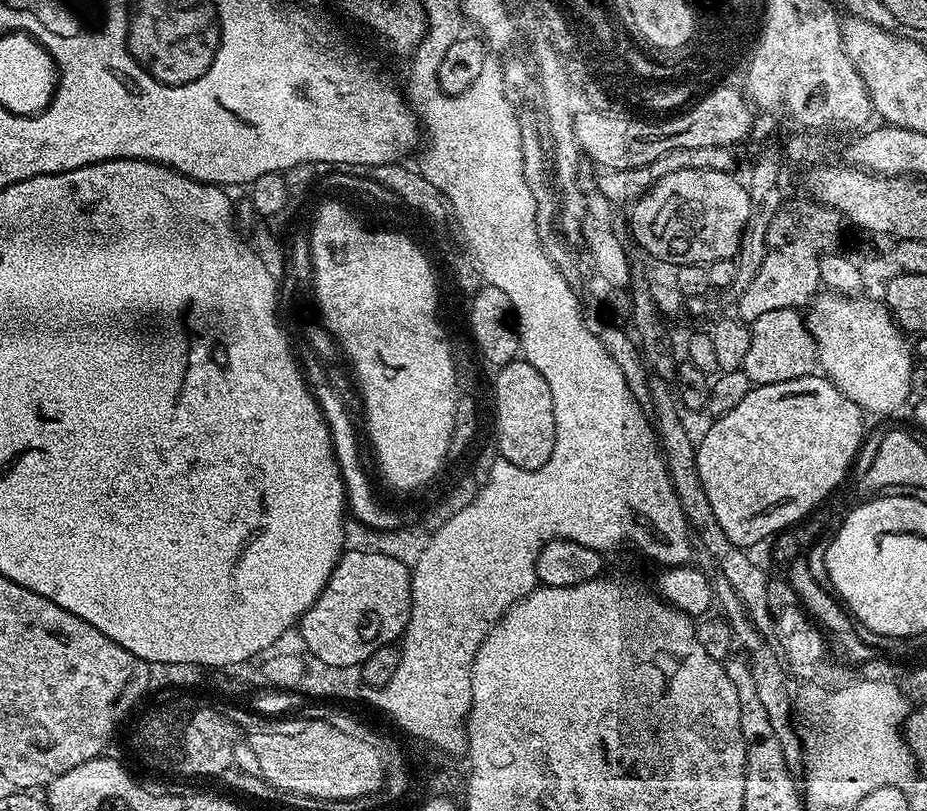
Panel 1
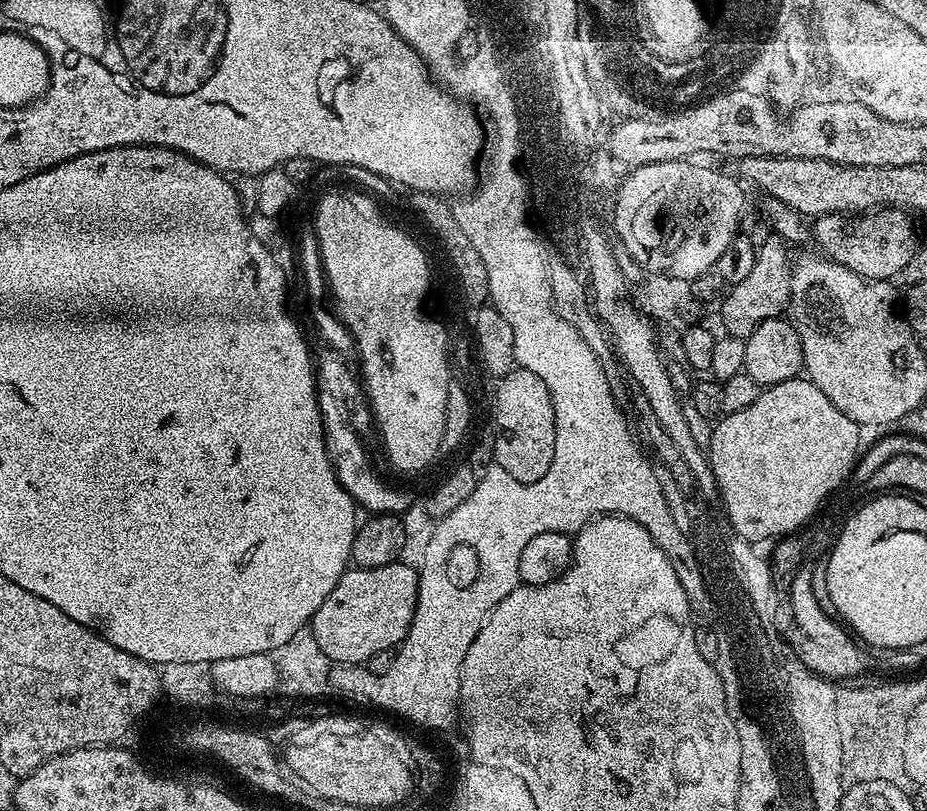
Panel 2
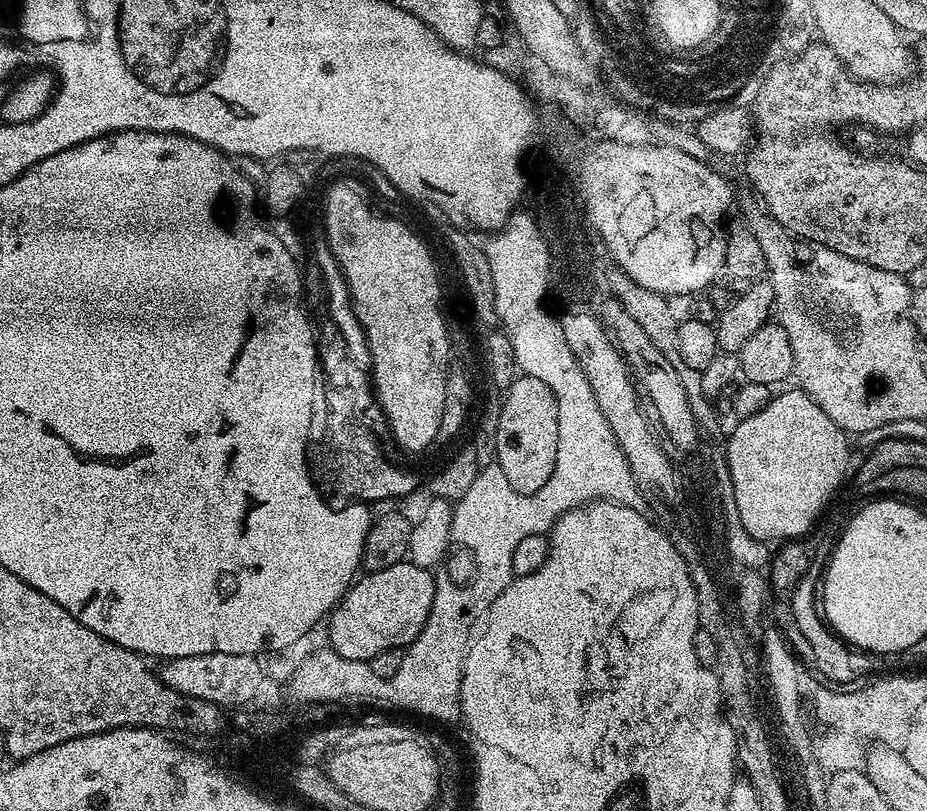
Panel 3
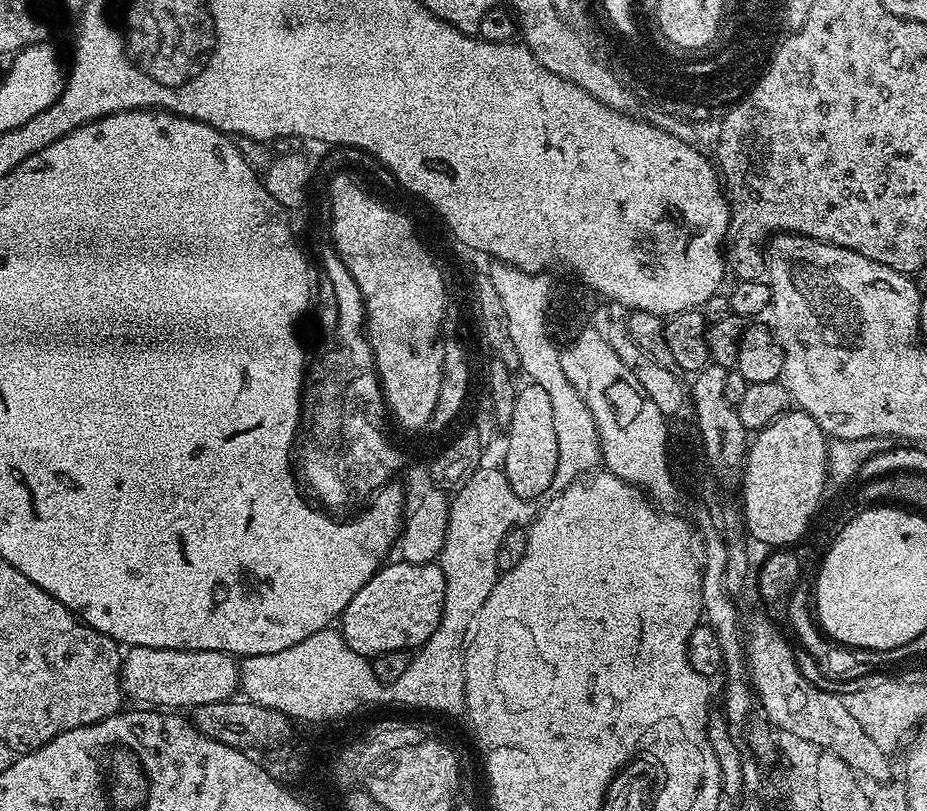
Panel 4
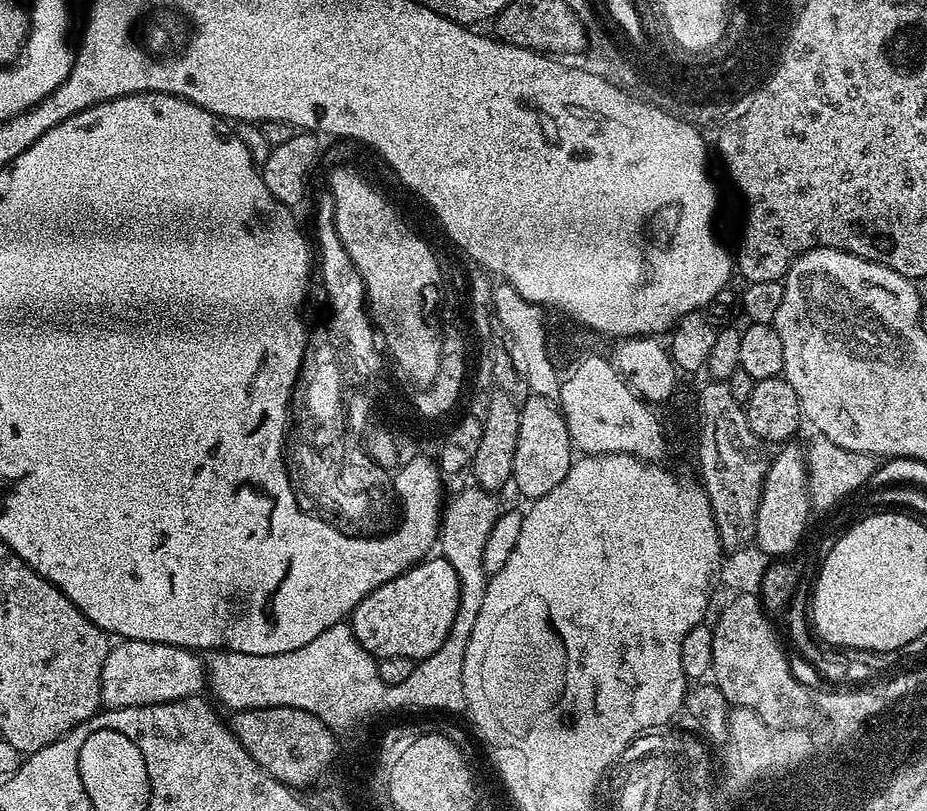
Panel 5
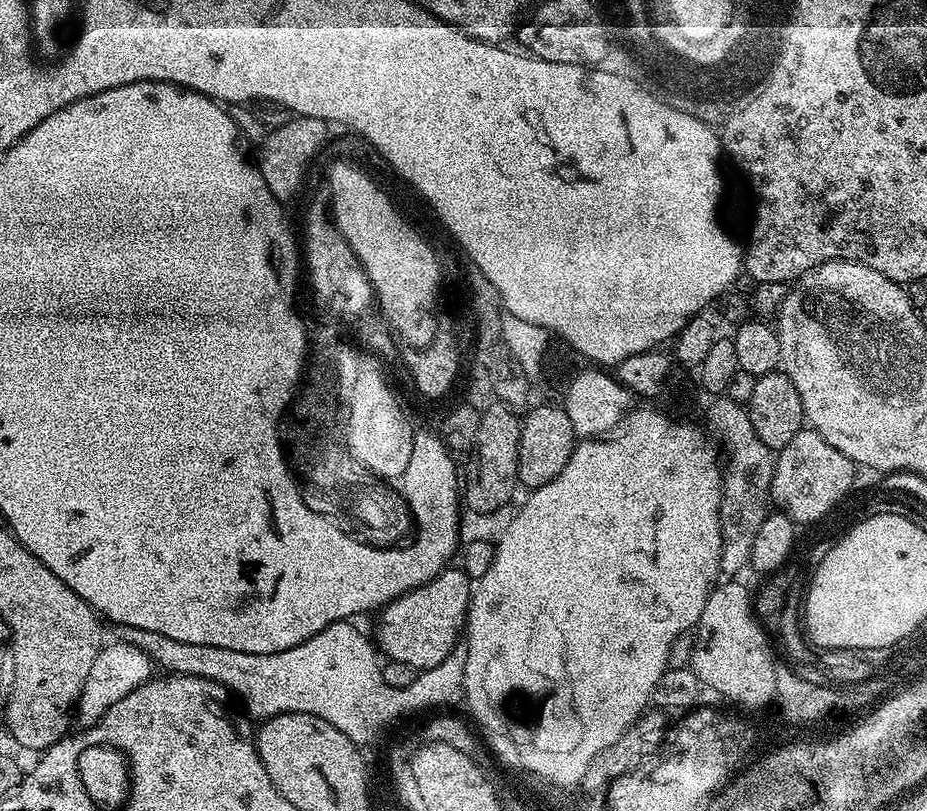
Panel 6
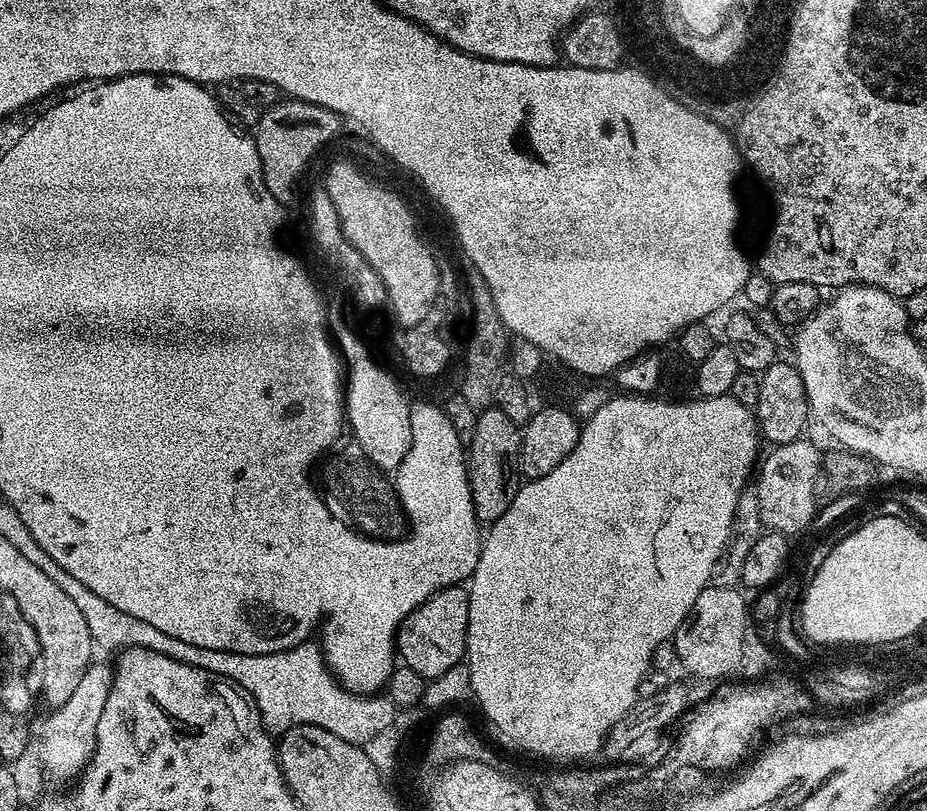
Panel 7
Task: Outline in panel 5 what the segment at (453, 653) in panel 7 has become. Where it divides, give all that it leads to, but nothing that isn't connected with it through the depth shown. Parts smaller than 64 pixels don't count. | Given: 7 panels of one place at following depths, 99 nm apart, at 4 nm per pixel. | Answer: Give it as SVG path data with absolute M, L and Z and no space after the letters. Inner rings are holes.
M436 554L425 558L419 564L413 564L398 578L390 578L382 586L378 586L350 614L352 633L370 655L385 660L386 658L410 658L413 662L425 660L430 654L446 642L450 634L450 626L454 626L454 614L458 614L458 598L460 597L460 583L458 574L450 562L444 560L443 555Z

